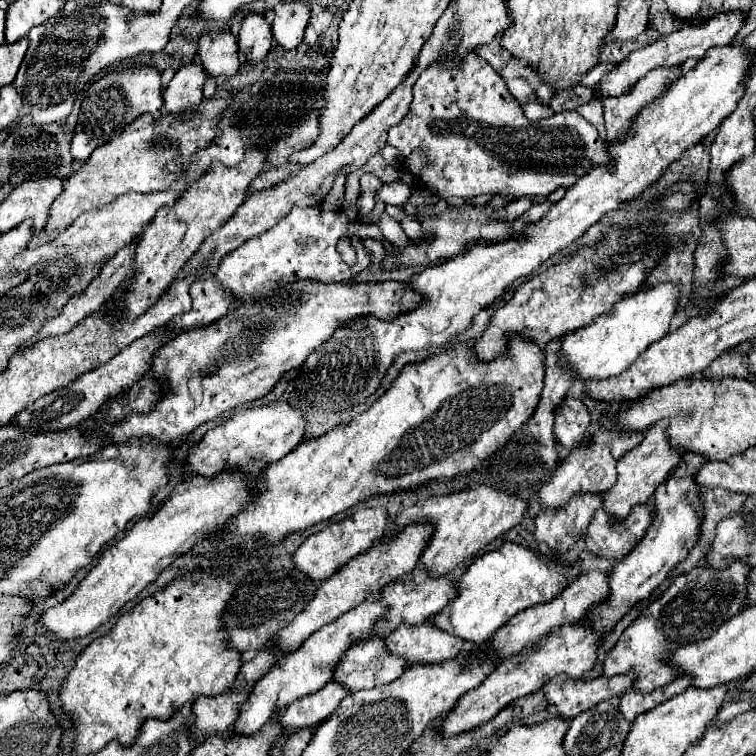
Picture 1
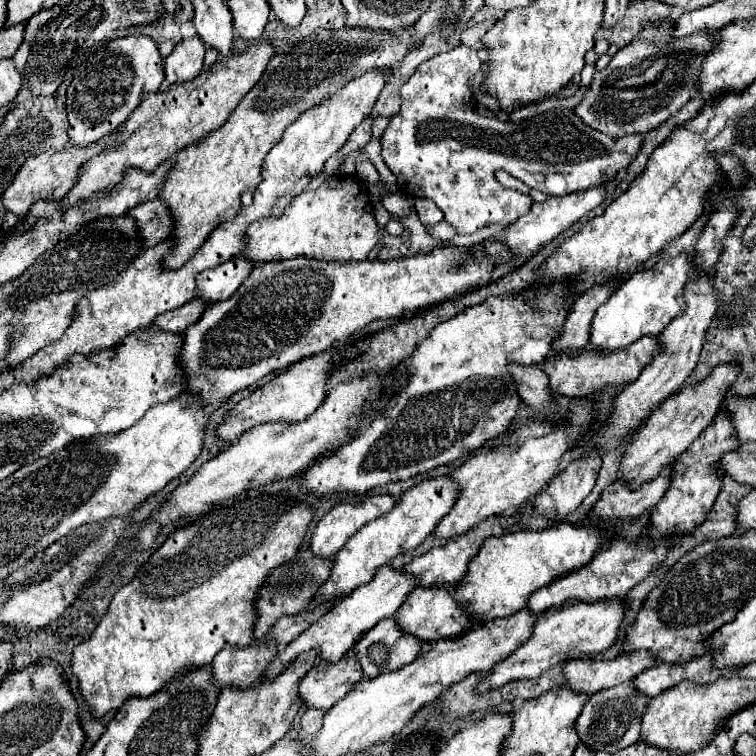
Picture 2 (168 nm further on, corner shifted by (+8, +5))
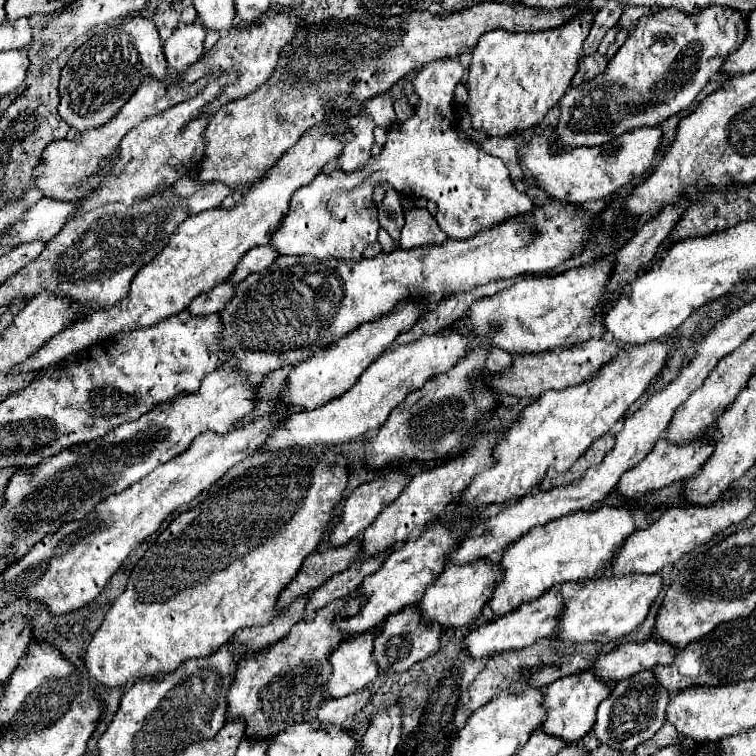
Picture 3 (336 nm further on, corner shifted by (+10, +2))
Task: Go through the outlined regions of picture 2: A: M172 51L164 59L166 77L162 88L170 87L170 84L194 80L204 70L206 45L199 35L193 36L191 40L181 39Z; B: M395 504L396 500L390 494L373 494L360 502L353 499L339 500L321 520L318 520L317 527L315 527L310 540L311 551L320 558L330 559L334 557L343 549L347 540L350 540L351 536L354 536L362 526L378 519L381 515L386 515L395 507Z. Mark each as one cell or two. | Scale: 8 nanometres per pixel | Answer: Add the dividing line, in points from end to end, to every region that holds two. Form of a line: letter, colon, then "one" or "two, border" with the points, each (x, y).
A: one
B: one

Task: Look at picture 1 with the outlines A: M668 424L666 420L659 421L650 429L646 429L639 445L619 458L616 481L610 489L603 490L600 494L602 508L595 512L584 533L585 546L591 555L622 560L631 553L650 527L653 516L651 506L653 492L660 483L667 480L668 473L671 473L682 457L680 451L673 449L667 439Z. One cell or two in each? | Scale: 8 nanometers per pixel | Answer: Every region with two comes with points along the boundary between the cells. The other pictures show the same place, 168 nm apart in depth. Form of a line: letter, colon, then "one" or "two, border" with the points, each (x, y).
A: two, border (650, 503), (637, 503), (620, 521), (612, 519), (602, 507)

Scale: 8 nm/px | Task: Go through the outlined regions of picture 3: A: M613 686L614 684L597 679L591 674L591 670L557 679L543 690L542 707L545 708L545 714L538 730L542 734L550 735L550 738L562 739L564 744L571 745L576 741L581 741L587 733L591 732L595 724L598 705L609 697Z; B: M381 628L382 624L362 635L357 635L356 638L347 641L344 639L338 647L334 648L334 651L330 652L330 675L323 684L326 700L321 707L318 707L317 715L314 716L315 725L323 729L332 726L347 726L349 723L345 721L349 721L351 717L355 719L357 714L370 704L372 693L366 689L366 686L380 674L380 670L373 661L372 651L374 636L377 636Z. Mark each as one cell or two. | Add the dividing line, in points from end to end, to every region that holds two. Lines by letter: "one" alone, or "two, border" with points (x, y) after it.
A: one
B: two, border (366, 689), (346, 694), (326, 700)

